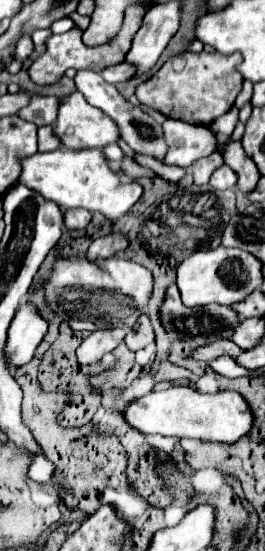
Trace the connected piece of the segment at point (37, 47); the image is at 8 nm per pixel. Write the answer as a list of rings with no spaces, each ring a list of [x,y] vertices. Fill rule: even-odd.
[[[50,29],[35,30],[31,36],[34,40],[34,52],[30,54],[30,60],[36,60],[38,56],[44,54],[44,48],[46,48],[46,40],[52,36],[53,33]]]

